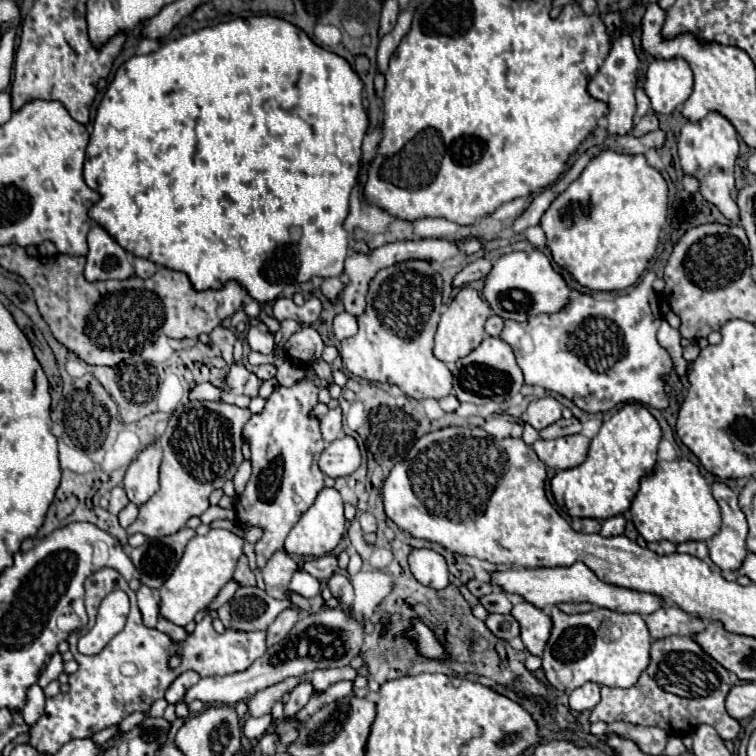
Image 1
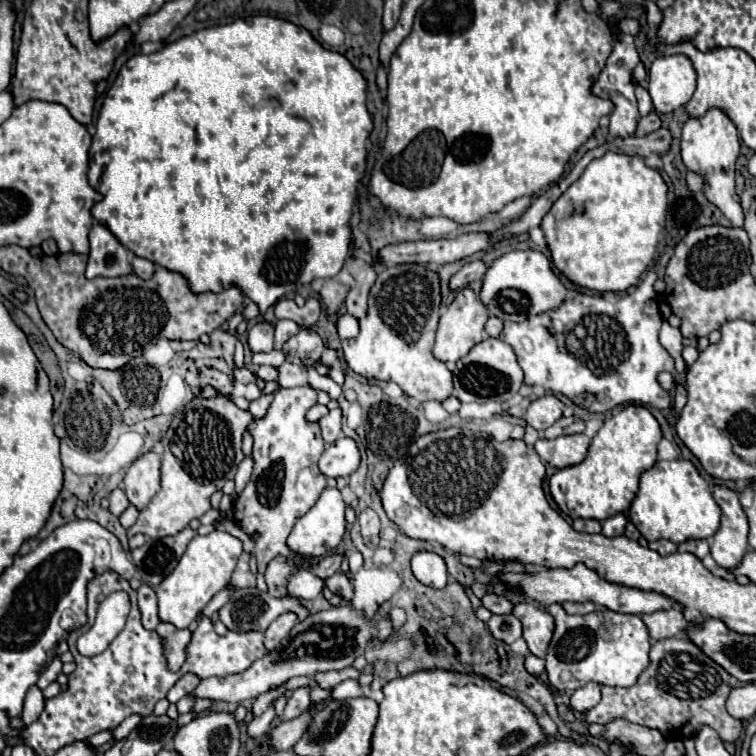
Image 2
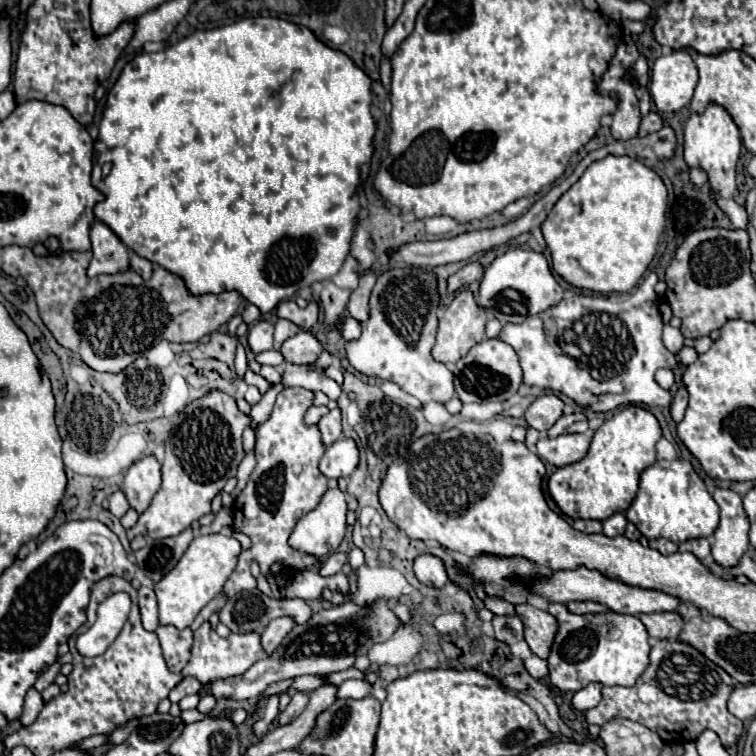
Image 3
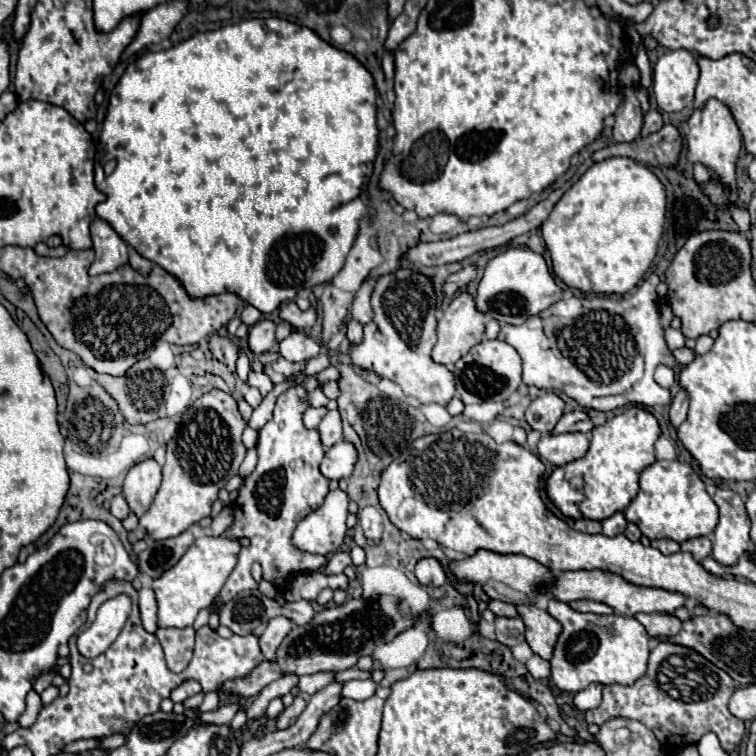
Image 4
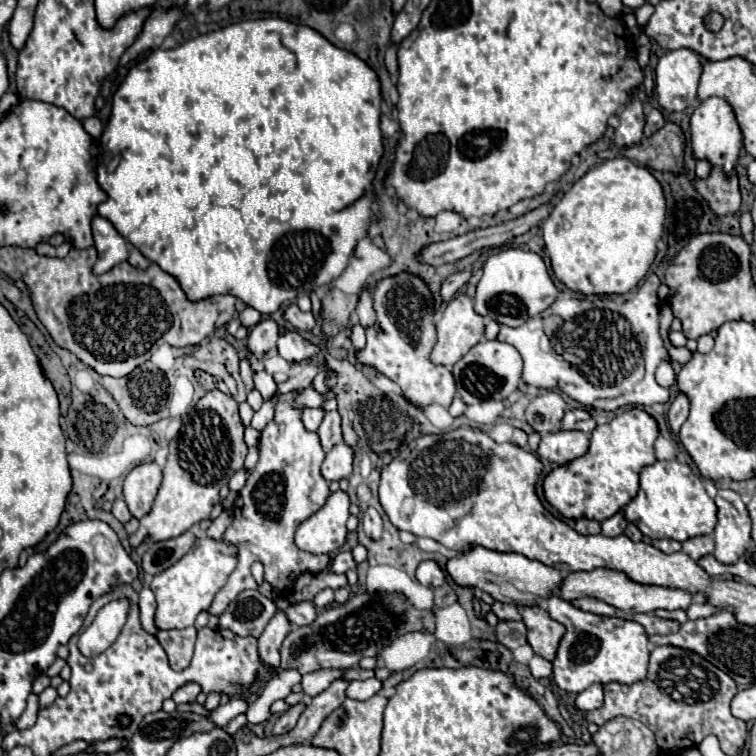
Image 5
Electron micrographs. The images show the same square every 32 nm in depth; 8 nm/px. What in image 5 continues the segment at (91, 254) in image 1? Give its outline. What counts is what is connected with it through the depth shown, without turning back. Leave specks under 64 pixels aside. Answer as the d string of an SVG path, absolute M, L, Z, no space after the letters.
M96 216L92 220L92 236L94 248L98 250L98 260L92 272L104 274L128 258L128 242L116 232L116 228L106 218Z

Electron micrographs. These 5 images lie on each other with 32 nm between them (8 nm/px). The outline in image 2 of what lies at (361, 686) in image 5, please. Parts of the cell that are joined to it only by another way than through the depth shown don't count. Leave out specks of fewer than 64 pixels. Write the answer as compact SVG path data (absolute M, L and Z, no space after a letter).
M344 680L340 684L336 684L332 690L330 690L330 698L332 700L344 700L344 698L356 698L356 696L362 696L362 688L358 686L356 680Z

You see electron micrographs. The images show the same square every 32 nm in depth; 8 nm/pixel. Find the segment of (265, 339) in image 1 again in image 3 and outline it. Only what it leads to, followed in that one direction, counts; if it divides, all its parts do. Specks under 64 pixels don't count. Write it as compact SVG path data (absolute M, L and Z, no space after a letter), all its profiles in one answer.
M258 320L250 326L248 330L248 346L254 354L272 350L272 336L274 336L274 326L266 320Z

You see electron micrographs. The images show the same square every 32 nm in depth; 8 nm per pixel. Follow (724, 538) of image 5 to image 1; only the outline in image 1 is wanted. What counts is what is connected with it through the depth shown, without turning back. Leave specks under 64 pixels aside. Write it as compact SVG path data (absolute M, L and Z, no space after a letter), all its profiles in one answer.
M724 482L712 484L712 496L722 510L722 528L708 542L710 558L720 570L738 570L744 562L748 524L738 506L738 496Z

